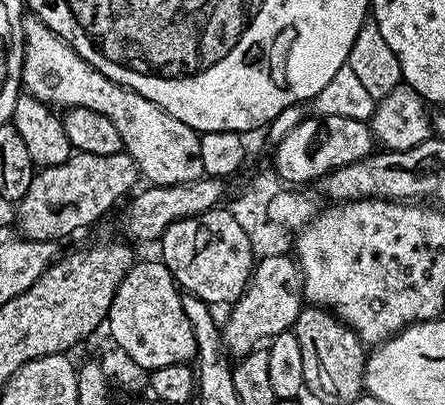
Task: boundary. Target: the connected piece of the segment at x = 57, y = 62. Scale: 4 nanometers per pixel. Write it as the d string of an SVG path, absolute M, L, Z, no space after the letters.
M31 16L23 24L22 89L52 108L93 108L113 120L121 132L123 150L134 160L140 175L153 186L189 184L204 177L199 134L189 124L181 124L177 116L169 116L165 108L145 100L129 87L109 80L93 68L61 36Z

